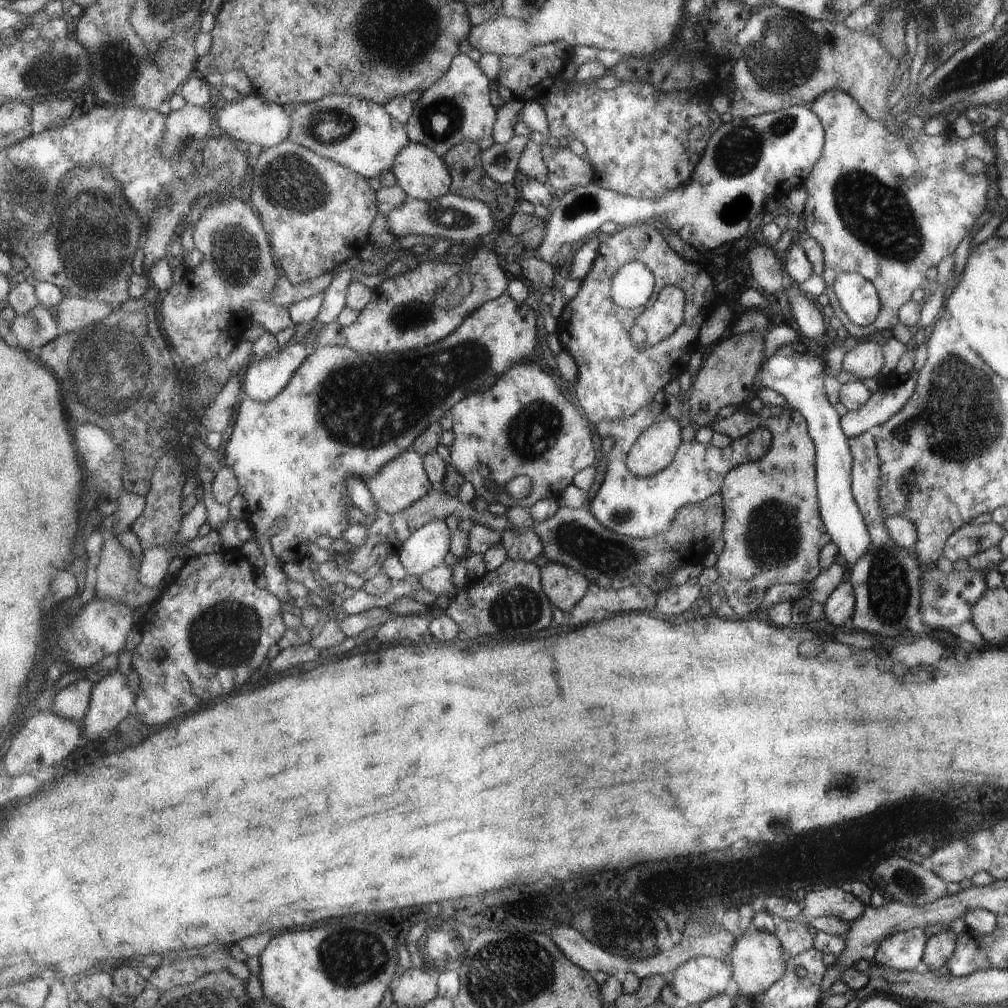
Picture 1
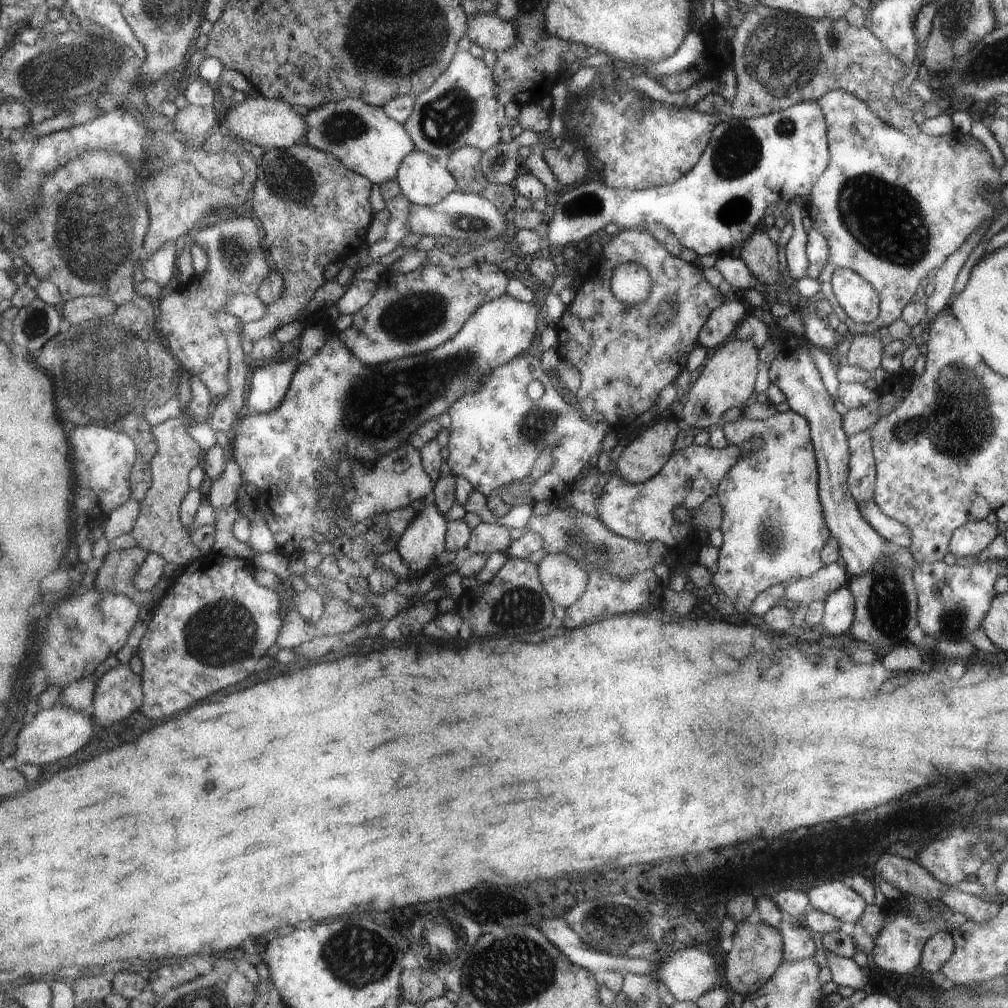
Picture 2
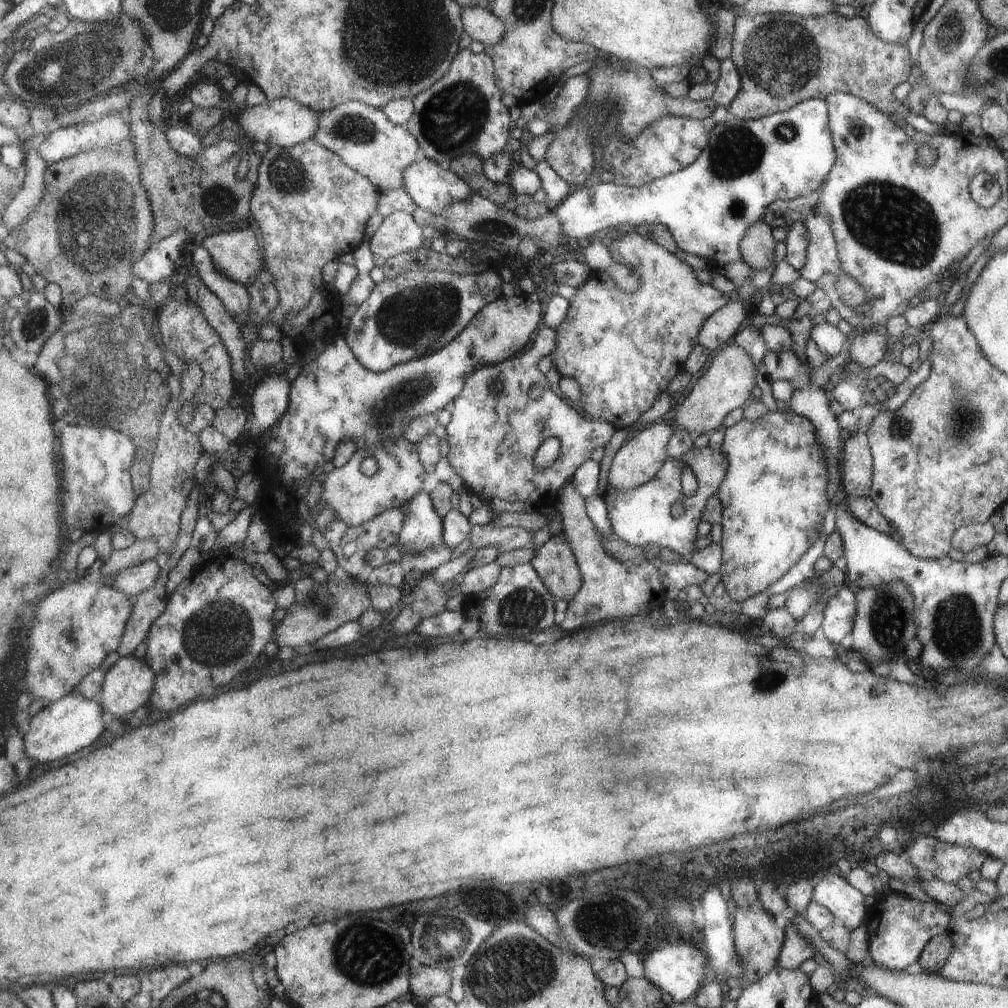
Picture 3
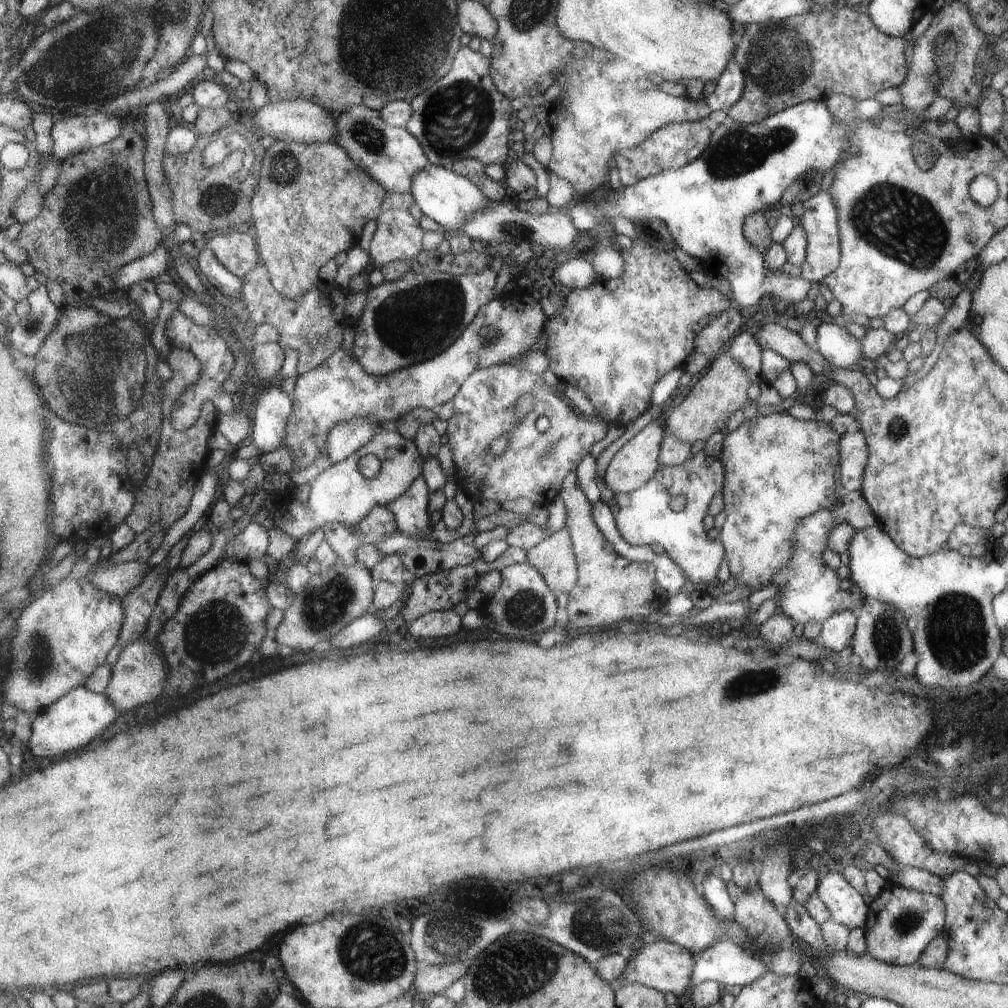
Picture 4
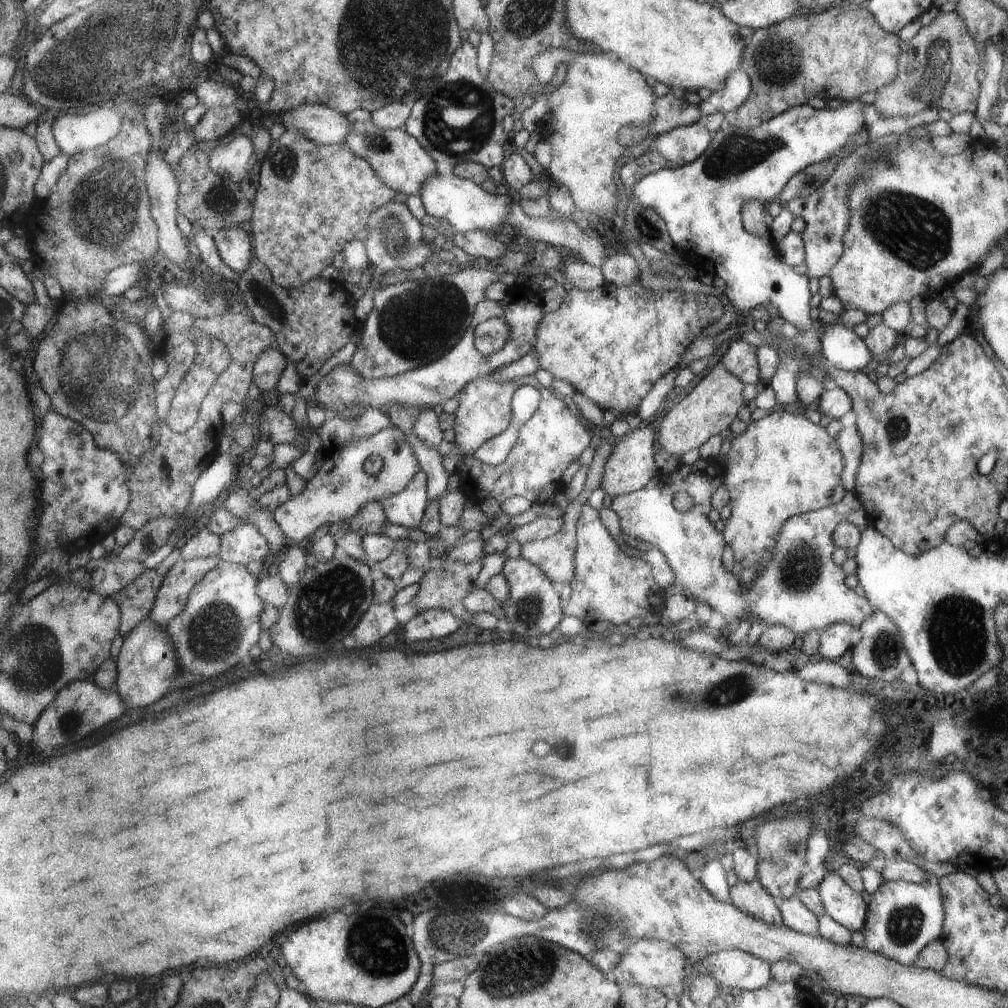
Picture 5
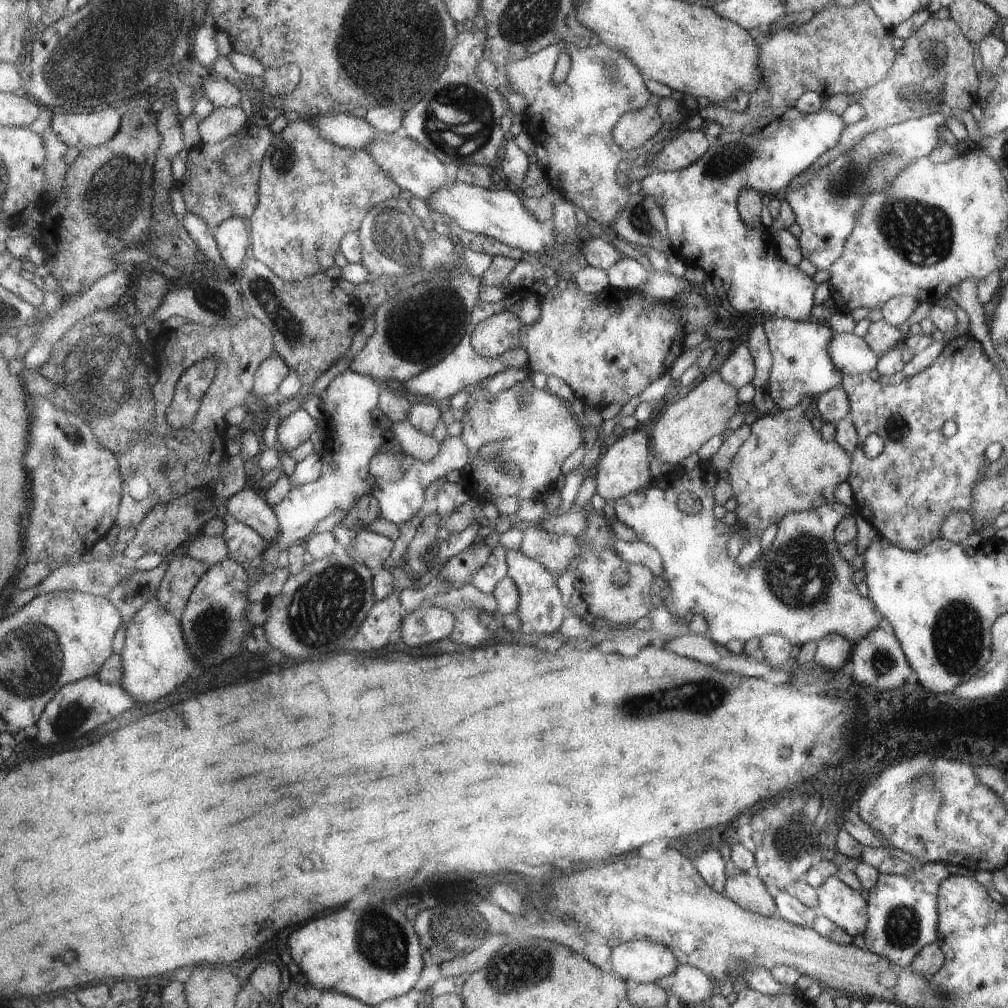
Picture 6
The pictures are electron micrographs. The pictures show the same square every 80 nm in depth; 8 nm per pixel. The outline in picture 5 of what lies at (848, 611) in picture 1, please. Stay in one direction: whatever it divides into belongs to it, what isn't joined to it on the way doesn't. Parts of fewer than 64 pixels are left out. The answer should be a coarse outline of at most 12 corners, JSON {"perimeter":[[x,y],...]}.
{"perimeter":[[845,622],[821,630],[815,658],[833,662],[861,638]]}

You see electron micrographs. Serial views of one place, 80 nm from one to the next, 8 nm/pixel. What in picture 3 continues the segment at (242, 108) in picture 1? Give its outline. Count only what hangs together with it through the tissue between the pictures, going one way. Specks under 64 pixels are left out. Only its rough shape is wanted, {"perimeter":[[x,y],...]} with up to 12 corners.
{"perimeter":[[291,98],[240,115],[240,136],[290,148],[319,134],[321,113]]}

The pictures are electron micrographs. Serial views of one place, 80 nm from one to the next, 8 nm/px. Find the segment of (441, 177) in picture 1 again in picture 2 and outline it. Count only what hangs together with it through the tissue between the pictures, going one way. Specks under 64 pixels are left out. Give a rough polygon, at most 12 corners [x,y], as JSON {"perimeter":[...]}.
{"perimeter":[[415,150],[397,181],[408,204],[430,206],[459,191],[450,168]]}

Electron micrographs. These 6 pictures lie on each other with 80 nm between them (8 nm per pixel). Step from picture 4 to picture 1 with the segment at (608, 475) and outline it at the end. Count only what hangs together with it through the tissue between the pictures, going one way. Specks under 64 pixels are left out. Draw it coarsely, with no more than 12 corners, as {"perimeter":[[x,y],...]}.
{"perimeter":[[684,420],[655,422],[627,454],[637,478],[662,473],[685,447]]}

